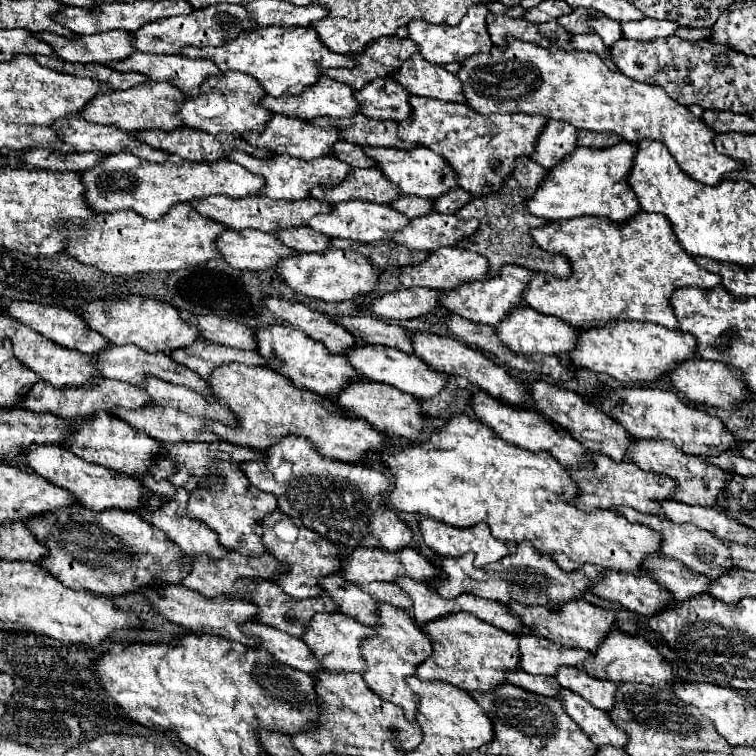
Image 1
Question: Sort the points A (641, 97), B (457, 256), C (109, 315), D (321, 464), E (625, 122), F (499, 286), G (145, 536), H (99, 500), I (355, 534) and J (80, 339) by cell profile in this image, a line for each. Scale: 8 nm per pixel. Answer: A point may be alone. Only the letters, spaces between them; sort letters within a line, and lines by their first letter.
A E
B
C
D I
F
G
H
J

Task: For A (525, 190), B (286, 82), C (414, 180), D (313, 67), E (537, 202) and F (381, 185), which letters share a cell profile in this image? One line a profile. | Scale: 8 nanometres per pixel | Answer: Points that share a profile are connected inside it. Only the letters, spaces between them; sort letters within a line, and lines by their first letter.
A
B D
C
E
F

